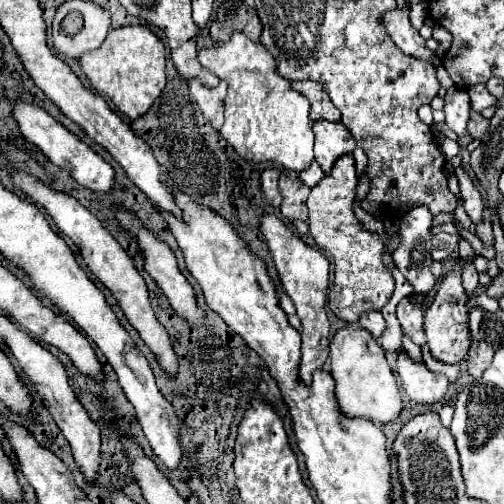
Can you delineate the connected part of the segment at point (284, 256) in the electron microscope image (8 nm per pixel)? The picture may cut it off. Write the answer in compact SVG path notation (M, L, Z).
M264 215L260 219L260 231L266 237L266 243L270 247L274 265L280 273L284 291L290 295L290 299L296 305L298 317L302 321L302 363L300 363L300 377L304 383L312 381L312 373L320 369L328 357L328 317L326 317L326 291L328 291L328 273L330 263L322 251L314 251L308 247L280 217L276 215Z

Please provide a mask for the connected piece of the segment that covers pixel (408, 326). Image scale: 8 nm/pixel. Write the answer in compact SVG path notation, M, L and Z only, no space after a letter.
M414 295L414 299L402 299L398 303L398 321L402 325L402 331L418 345L426 343L422 303L424 295Z

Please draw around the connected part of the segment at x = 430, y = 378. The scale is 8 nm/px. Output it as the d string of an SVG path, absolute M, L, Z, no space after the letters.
M406 351L398 353L396 373L406 395L418 403L436 403L448 389L448 379L444 375L432 373L424 363L414 361Z

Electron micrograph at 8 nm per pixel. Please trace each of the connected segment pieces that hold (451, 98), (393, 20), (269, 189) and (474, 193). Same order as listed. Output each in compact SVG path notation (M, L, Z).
M450 87L444 95L444 113L446 113L446 123L448 127L452 127L452 131L456 131L458 135L468 135L466 131L466 123L468 123L468 113L470 113L470 103L468 103L468 93L458 89L458 87Z
M396 7L390 9L386 13L382 13L382 23L388 31L388 35L392 37L392 41L408 55L414 55L418 59L424 59L432 65L438 65L440 59L434 51L428 51L424 47L424 39L420 37L420 33L410 25L410 9L408 7Z
M266 169L260 175L262 191L264 191L264 195L266 195L266 199L270 201L272 207L280 207L280 203L282 203L282 195L278 191L278 177L280 177L278 169Z
M462 167L456 169L456 179L460 183L460 193L462 193L462 199L464 199L466 213L470 215L472 223L480 223L482 221L482 213L484 213L484 201L482 201L480 191L474 187L470 175Z

